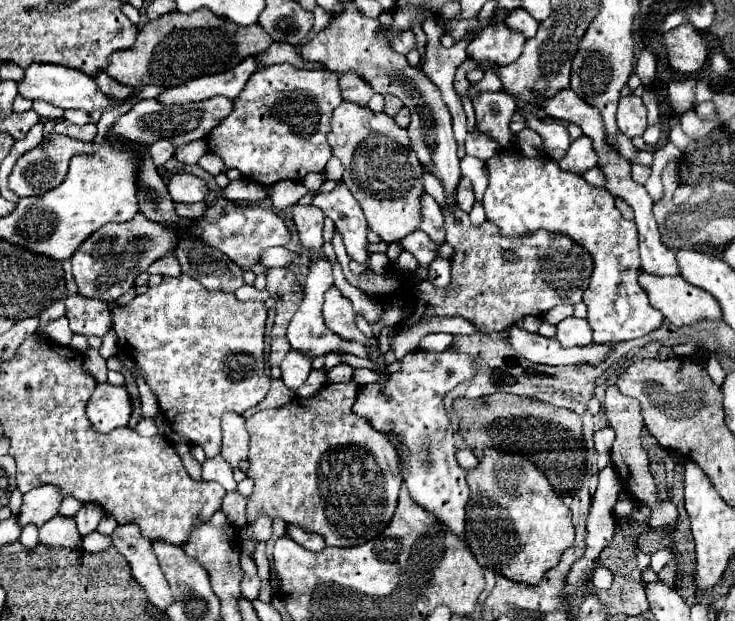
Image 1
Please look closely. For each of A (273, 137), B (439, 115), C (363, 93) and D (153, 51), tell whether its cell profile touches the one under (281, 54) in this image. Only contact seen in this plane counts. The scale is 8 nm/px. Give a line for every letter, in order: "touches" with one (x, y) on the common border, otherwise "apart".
A: touches (294, 65)
B: touches (310, 60)
C: apart
D: touches (265, 50)

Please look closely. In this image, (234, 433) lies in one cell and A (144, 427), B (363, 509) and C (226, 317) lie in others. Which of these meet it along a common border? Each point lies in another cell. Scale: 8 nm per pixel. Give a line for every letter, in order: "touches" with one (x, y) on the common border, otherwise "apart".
A: apart
B: touches (249, 439)
C: touches (221, 425)

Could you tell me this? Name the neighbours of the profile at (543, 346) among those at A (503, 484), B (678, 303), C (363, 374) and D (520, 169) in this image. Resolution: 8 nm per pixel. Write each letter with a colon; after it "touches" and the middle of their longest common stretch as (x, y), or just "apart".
A: apart
B: apart
C: apart
D: touches (604, 343)

